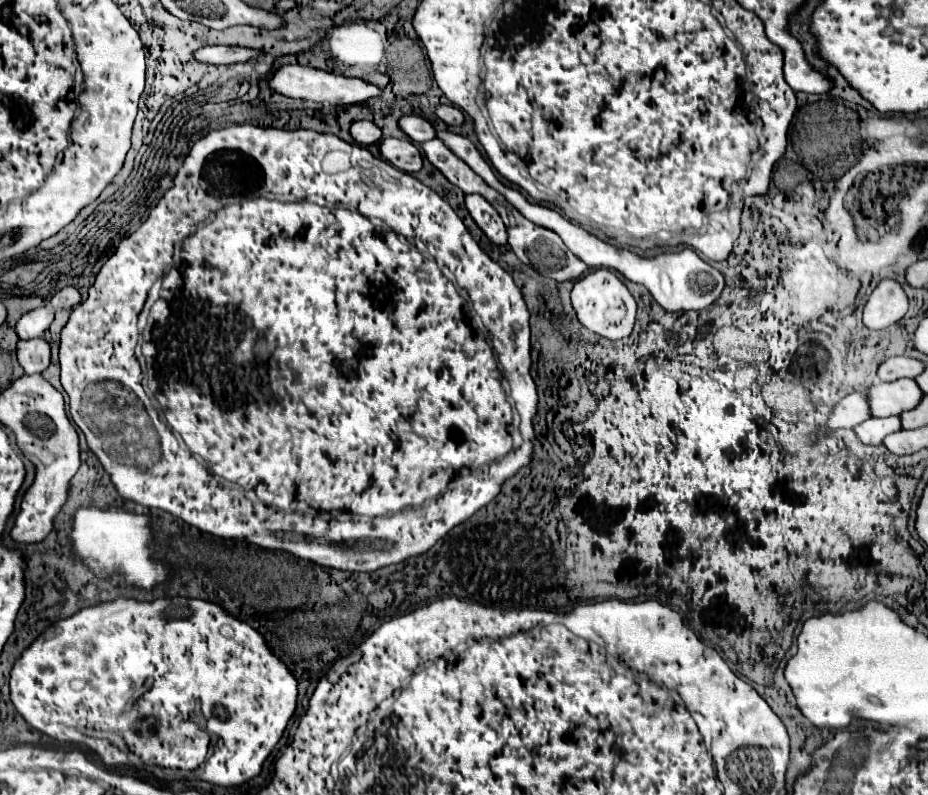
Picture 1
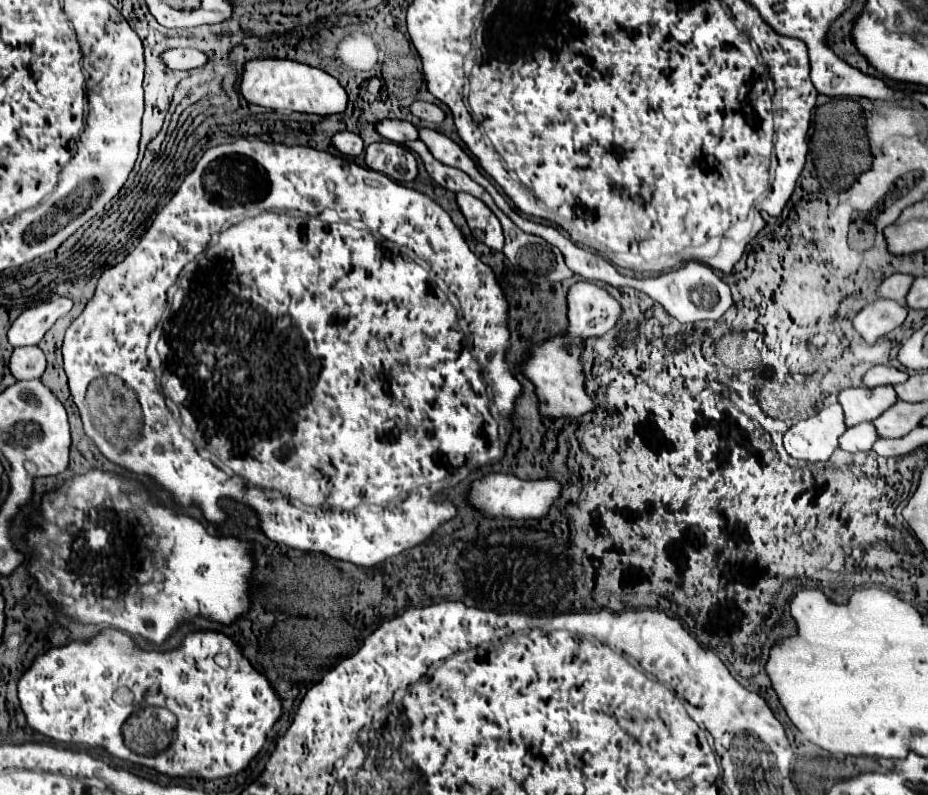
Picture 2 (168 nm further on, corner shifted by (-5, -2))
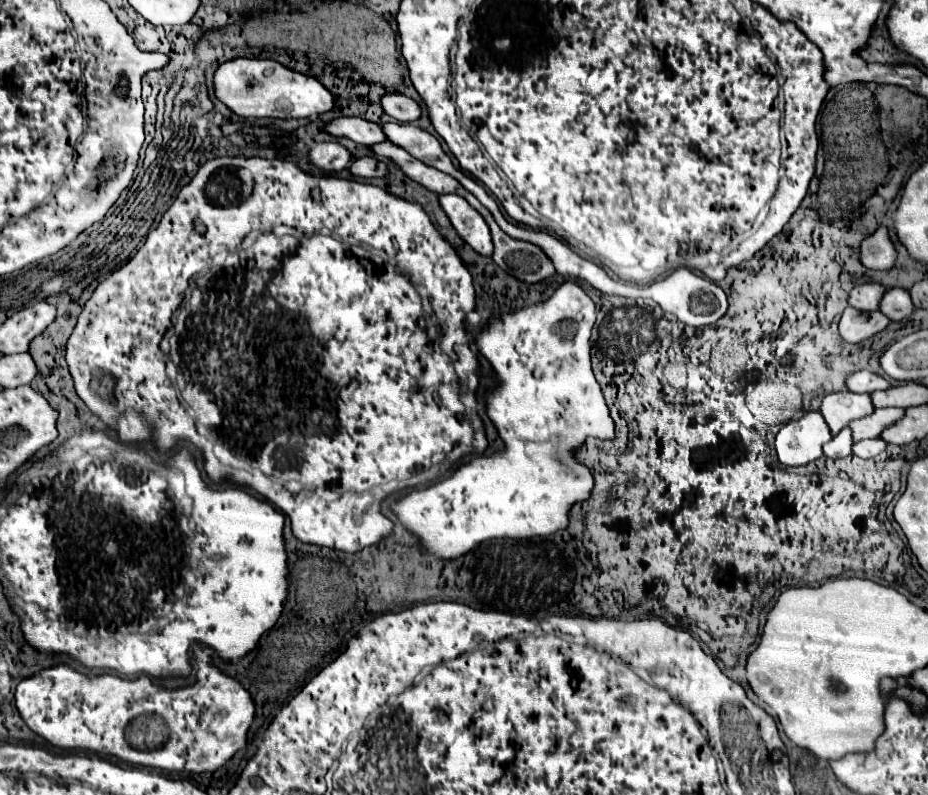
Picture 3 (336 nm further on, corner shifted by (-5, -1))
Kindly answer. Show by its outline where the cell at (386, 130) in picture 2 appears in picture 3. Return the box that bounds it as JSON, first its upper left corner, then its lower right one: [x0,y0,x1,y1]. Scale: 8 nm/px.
[325,117,387,145]

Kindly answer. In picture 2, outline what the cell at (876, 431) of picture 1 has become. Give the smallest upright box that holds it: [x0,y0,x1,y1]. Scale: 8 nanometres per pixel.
[839,422,879,452]

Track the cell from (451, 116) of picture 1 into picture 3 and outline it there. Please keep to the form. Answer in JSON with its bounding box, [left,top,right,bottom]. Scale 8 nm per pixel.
[381,95,421,123]

